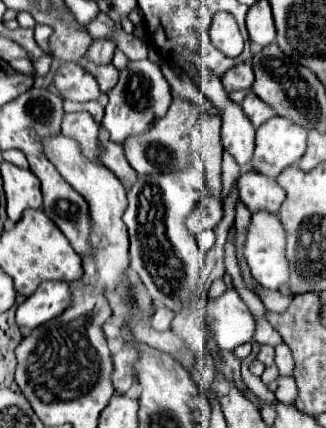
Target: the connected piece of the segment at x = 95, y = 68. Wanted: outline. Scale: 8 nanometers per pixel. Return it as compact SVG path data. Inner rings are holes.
M85 57L79 61L87 71L91 71L99 83L101 89L101 96L98 99L98 103L104 108L108 103L109 89L113 85L117 85L117 77L119 77L119 71L113 67L113 65L105 65L105 67L99 67L99 65L93 65L91 61L87 61Z

